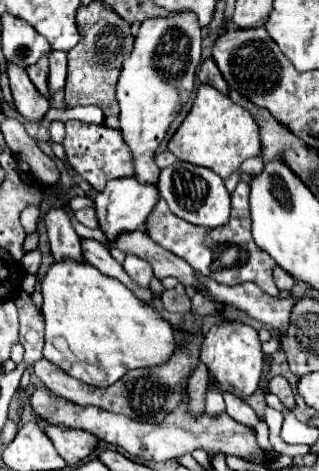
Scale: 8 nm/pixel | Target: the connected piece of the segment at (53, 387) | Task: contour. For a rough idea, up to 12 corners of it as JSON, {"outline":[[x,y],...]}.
{"outline":[[200,342],[182,346],[158,368],[126,372],[110,388],[90,388],[42,358],[40,382],[74,404],[162,422],[182,402]]}

